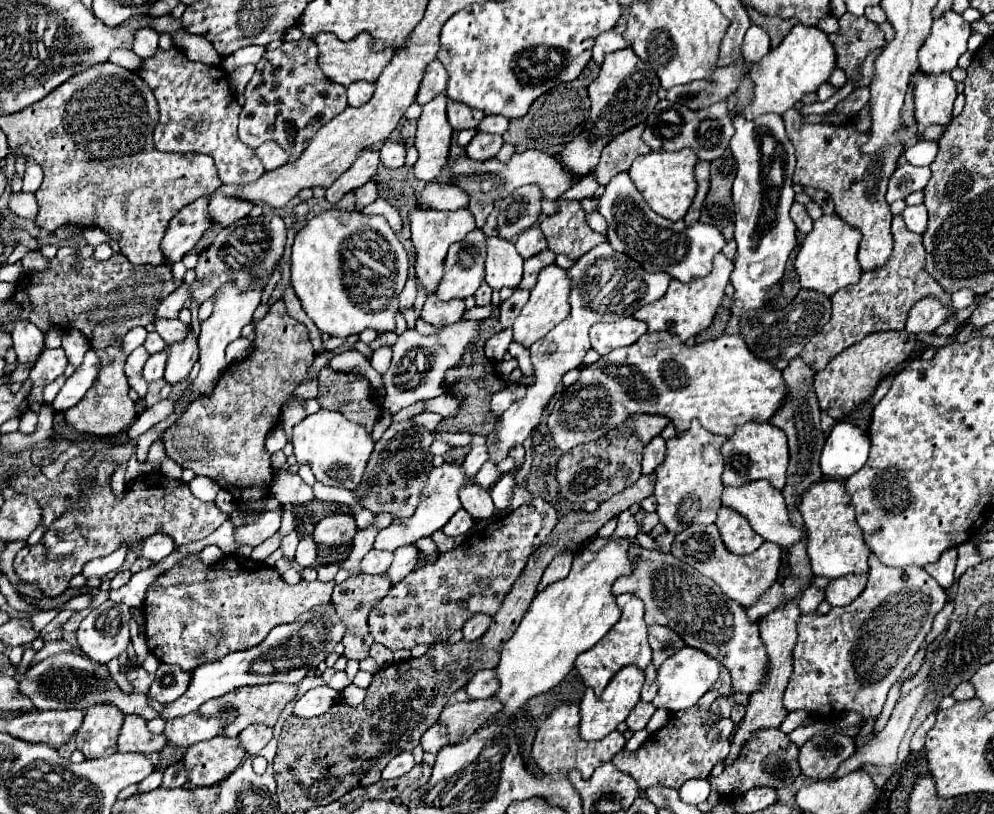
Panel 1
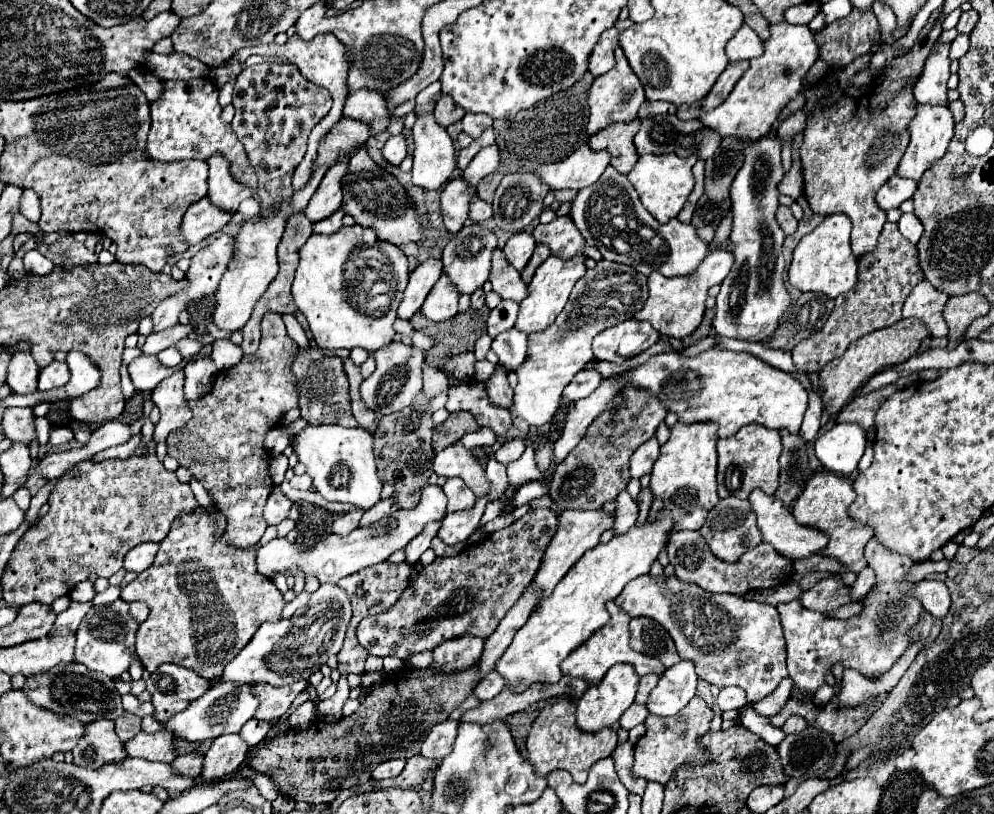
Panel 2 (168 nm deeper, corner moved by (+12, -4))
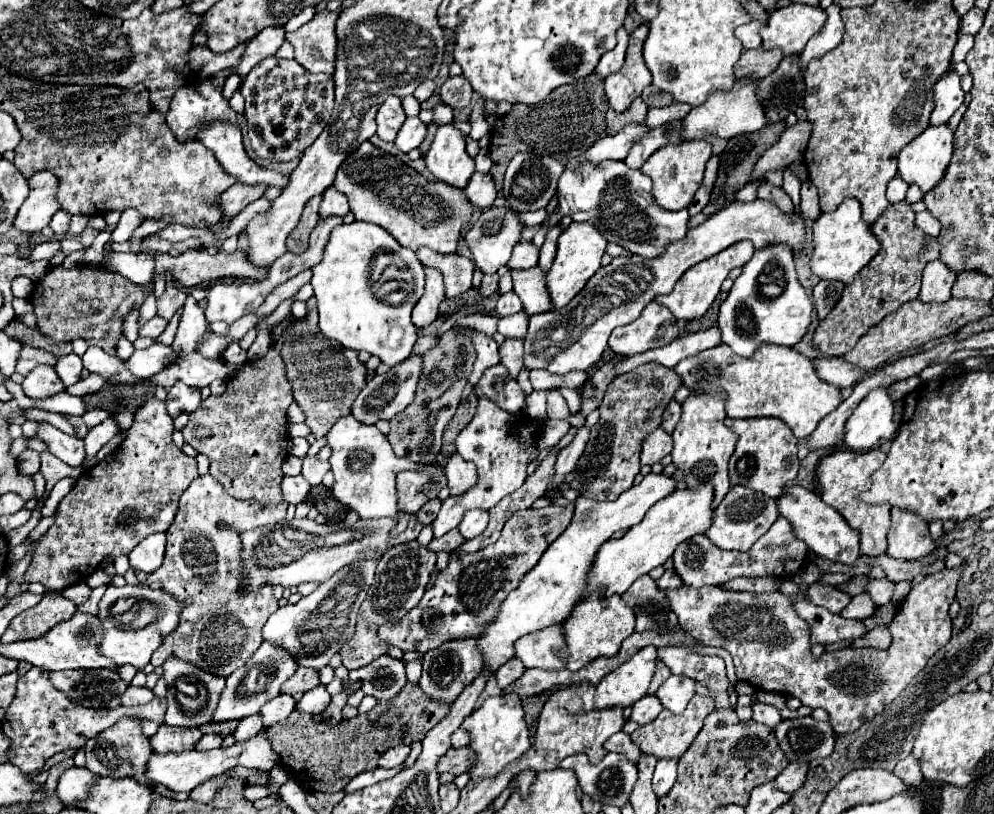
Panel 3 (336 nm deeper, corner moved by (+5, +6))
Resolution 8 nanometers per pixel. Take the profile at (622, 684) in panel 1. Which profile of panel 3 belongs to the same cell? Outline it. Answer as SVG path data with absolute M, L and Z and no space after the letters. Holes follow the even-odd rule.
M646 646L638 650L628 662L624 662L620 668L602 678L594 696L596 708L598 710L610 706L626 708L640 700L642 696L646 696L646 690L654 676L654 668L656 668L656 648Z

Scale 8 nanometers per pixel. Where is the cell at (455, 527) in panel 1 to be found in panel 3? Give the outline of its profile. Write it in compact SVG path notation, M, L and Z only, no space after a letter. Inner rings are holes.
M470 510L466 512L466 518L462 518L462 524L458 526L460 534L470 540L476 538L478 534L482 534L488 526L488 512L486 510Z

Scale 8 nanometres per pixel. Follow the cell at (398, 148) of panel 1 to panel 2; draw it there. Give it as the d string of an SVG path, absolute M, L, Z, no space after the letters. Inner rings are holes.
M391 136L391 138L385 142L381 154L383 154L383 158L385 158L389 164L399 166L401 160L407 156L407 144L405 144L405 138L403 138L403 136Z

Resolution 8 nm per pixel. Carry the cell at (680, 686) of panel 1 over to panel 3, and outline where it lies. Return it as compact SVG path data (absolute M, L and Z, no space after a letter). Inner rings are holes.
M670 676L656 692L656 698L672 714L682 714L694 696L694 684L688 676Z

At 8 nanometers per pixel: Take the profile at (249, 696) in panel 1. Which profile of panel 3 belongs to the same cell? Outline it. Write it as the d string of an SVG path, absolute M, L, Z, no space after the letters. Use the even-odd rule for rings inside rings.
M300 666L298 672L282 686L282 692L284 694L296 694L296 692L308 692L312 688L316 688L320 682L318 682L318 676L316 676L316 670L312 668L304 668Z

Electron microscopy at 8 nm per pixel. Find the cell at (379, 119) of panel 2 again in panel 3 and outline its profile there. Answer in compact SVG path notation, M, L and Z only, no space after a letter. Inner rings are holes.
M388 96L386 102L378 108L378 114L376 114L378 136L384 142L394 142L394 138L396 138L398 130L402 128L404 120L406 120L406 114L404 114L404 108L400 104L400 98Z

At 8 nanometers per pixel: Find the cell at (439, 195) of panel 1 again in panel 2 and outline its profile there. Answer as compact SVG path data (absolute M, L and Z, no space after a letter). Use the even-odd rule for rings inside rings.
M463 178L447 182L447 186L441 194L441 216L443 216L445 226L453 234L457 234L467 222L471 194L473 194L473 190L467 188Z

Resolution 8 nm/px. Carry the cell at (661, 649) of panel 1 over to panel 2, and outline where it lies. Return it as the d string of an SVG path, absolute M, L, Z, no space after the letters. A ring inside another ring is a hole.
M631 618L629 626L631 626L631 648L633 650L659 658L661 664L667 668L681 660L671 636L657 622L651 622L649 618Z

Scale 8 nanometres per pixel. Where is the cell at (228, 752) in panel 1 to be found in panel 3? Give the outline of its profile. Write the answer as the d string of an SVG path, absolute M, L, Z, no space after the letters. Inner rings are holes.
M260 714L248 716L248 718L240 720L240 724L238 724L236 732L234 732L234 738L236 738L236 742L248 740L248 738L256 736L256 734L258 734L262 728L264 728L264 726L262 726L262 718L260 718Z

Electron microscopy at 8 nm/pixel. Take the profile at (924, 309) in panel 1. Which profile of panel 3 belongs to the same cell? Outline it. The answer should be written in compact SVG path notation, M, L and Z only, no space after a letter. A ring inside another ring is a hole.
M934 260L934 262L926 264L924 276L922 276L920 300L922 302L950 300L950 288L952 288L954 280L956 280L956 274L942 260Z

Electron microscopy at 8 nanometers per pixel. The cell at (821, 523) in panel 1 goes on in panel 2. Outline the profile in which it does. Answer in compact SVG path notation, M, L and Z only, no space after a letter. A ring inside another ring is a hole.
M817 472L805 486L803 494L797 498L793 506L793 516L797 522L821 530L825 536L829 536L827 546L821 550L821 556L835 558L839 564L849 568L851 572L859 574L867 562L863 558L863 546L873 538L873 530L869 526L863 526L861 522L851 522L847 518L847 508L855 500L855 492L851 488L851 480L827 472Z

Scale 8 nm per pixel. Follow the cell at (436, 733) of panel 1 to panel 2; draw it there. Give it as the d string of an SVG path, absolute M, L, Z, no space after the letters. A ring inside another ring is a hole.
M453 720L437 722L427 734L425 742L421 744L421 756L429 760L443 760L451 752L455 736L457 736L457 722Z

